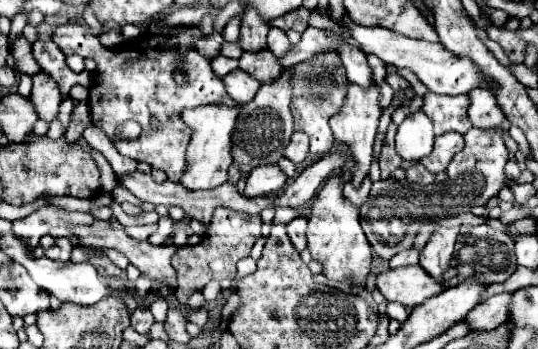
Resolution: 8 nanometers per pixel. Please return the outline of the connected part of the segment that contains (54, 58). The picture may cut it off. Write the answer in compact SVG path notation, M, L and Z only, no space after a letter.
M36 41L32 45L32 51L34 51L34 57L38 59L40 67L58 83L58 89L62 93L62 99L68 99L70 97L70 89L74 85L88 83L92 79L92 75L88 71L82 73L82 75L74 73L66 65L62 51L58 51L58 47L52 41Z

